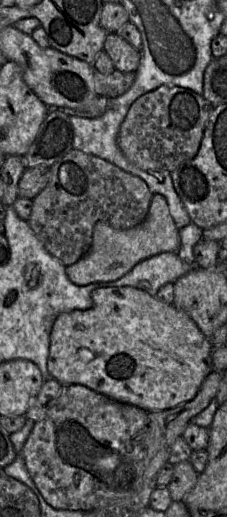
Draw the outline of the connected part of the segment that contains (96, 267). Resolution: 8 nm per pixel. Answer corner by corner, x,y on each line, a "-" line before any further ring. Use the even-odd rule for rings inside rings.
153,194
148,215
141,224
119,230
106,221
98,221
93,228
89,249
78,261
66,266
66,274
76,285
113,281
130,271
138,262
161,252
178,252
179,248
179,229
170,214
167,201
162,195

